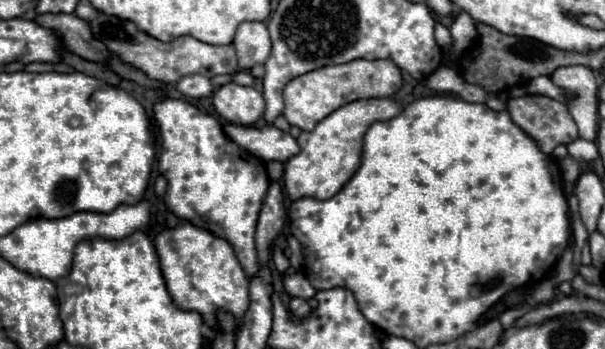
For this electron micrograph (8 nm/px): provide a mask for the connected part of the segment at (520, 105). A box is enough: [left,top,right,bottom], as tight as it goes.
[509,94,579,154]

